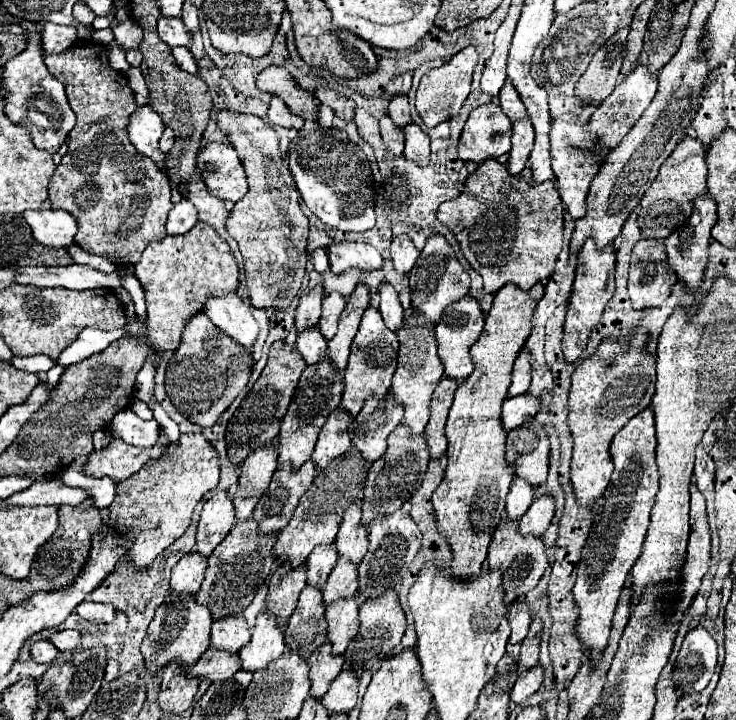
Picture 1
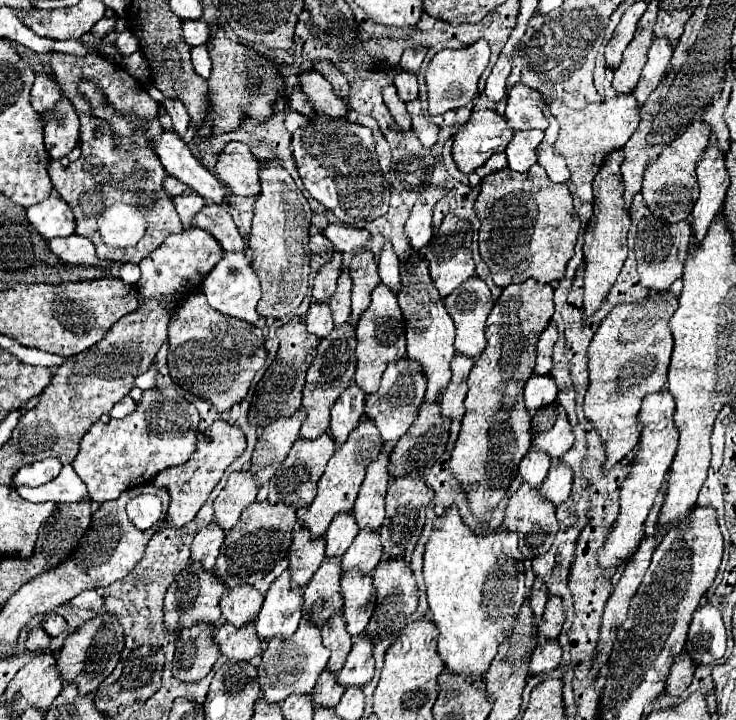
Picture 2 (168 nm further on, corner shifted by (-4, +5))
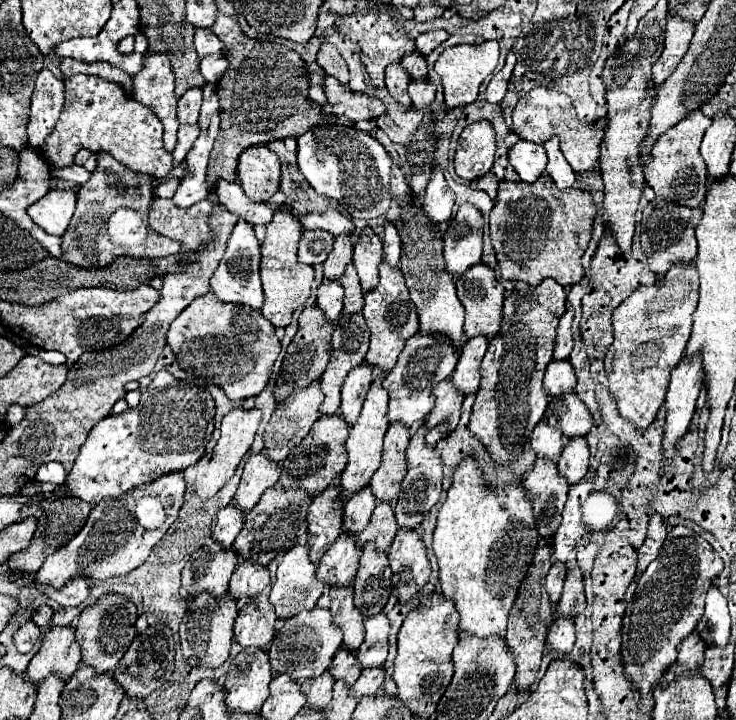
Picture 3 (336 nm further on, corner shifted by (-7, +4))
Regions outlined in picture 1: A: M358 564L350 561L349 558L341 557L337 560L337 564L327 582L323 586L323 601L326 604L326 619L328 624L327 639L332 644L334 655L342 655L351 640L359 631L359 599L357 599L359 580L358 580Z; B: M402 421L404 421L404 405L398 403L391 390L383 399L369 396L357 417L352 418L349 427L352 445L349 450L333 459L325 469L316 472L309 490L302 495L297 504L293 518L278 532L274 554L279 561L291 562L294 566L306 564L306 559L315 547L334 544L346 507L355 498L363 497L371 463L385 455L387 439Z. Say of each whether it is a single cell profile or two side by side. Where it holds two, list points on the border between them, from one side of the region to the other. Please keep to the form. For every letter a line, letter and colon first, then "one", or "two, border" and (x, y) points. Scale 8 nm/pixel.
A: two, border (355, 596), (349, 595), (333, 599), (326, 605)
B: two, border (352, 443), (361, 454), (370, 463)

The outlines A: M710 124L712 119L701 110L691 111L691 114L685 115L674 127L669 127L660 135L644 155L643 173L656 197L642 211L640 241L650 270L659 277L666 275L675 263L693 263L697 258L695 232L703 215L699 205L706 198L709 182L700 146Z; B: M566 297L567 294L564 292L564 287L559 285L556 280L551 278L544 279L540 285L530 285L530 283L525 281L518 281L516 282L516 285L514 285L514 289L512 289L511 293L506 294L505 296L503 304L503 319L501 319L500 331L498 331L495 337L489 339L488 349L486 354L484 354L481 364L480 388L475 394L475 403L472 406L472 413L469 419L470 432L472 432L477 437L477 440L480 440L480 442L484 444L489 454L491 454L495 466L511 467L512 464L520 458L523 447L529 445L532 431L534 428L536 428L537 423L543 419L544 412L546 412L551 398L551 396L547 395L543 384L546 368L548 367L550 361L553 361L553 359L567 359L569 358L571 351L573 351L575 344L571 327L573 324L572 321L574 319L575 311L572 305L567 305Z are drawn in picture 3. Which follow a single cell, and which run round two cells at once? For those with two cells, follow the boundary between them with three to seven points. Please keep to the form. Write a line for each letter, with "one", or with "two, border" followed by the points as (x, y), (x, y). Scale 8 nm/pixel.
A: two, border (656, 196), (665, 197), (683, 206), (698, 207)
B: two, border (567, 305), (557, 324), (553, 358)

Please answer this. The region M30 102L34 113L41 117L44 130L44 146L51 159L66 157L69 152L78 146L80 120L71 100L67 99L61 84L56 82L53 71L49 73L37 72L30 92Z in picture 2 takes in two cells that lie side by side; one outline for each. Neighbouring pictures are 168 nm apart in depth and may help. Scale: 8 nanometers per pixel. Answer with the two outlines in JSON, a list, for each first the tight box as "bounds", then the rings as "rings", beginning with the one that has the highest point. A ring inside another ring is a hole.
[{"bounds":[42,71,80,159],"rings":[[[49,71],[48,75],[59,91],[60,101],[42,118],[44,146],[51,159],[60,159],[78,146],[80,120],[75,106],[67,99],[61,84],[56,82],[53,71]]]},{"bounds":[30,72,60,119],"rings":[[[37,72],[30,92],[30,102],[34,113],[42,119],[58,101],[60,101],[59,91],[56,90],[51,77],[48,73]]]}]

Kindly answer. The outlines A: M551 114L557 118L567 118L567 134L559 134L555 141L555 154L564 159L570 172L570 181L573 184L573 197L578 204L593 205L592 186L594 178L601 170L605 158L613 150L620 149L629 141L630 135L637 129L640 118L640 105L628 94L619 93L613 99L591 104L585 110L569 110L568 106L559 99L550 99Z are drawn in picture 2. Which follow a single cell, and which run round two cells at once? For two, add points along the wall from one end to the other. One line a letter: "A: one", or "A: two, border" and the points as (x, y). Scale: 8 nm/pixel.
A: one

